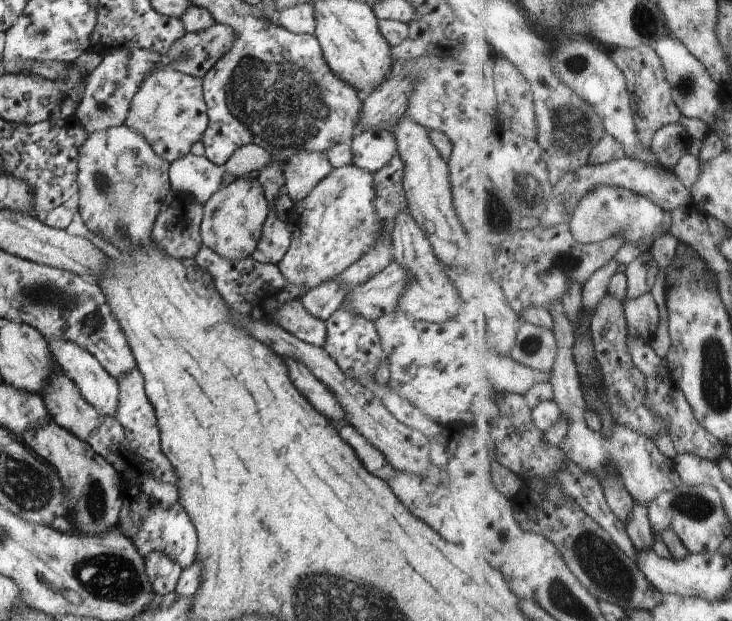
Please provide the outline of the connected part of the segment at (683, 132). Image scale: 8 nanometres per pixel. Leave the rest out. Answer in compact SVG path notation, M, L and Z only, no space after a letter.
M686 121L669 124L655 136L652 144L654 154L668 169L675 169L687 154L692 153L695 139L686 125Z

